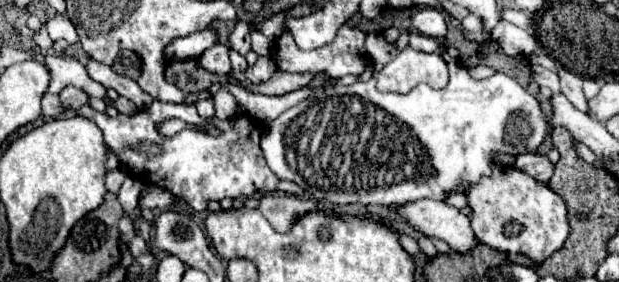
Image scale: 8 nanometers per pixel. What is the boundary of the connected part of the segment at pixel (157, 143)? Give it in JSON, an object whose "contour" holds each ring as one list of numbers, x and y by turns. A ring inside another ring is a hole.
{"contour":[[153,102,149,110,139,110,133,116,117,114,115,118,109,118,103,112,93,110,91,106,83,106,77,110,77,114,93,120,105,134,105,144,111,152,119,156,121,168,127,172,135,170,135,176,139,176,143,182,157,184,161,188,171,190,177,198,185,200,193,210,201,212,207,210,209,200,223,200,223,198,249,198,249,196,261,196,265,192,285,192,301,196,301,186,289,180,277,178,263,154,261,154,261,132,263,126,257,120,249,120,247,114,233,116,229,120,213,118,211,122,221,128,221,136,213,138,195,130,181,130,173,138,163,136,159,132,159,124,169,118,183,118,189,124,205,124,195,106,189,104,171,104,171,102]]}

